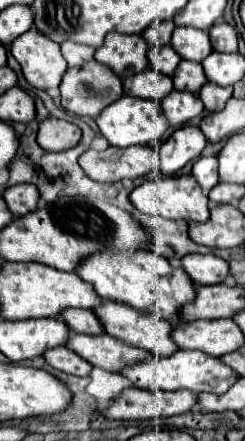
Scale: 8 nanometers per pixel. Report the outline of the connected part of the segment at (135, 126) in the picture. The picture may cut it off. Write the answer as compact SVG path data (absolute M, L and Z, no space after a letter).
M123 95L119 101L107 105L107 109L103 109L101 115L97 117L97 125L103 133L103 137L113 147L149 145L153 141L159 141L165 135L167 127L169 127L159 103L155 103L151 99L135 99L131 95Z

